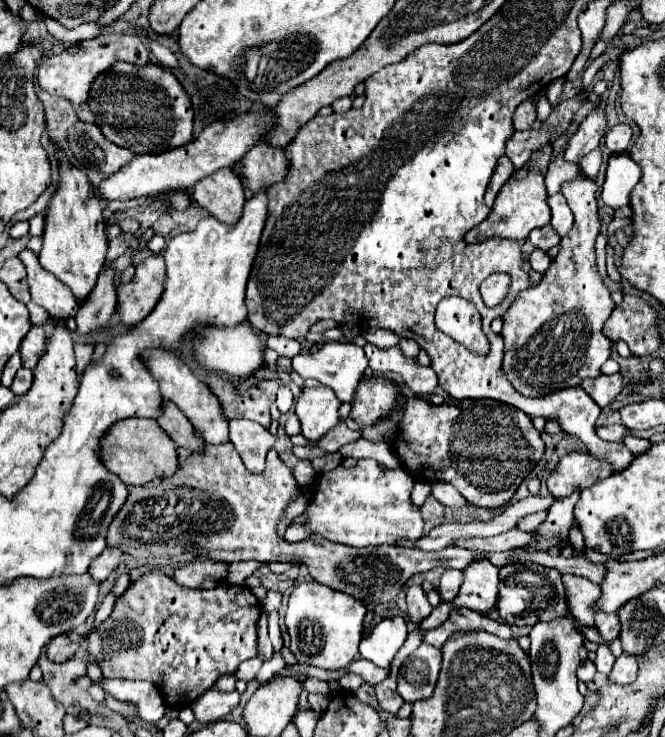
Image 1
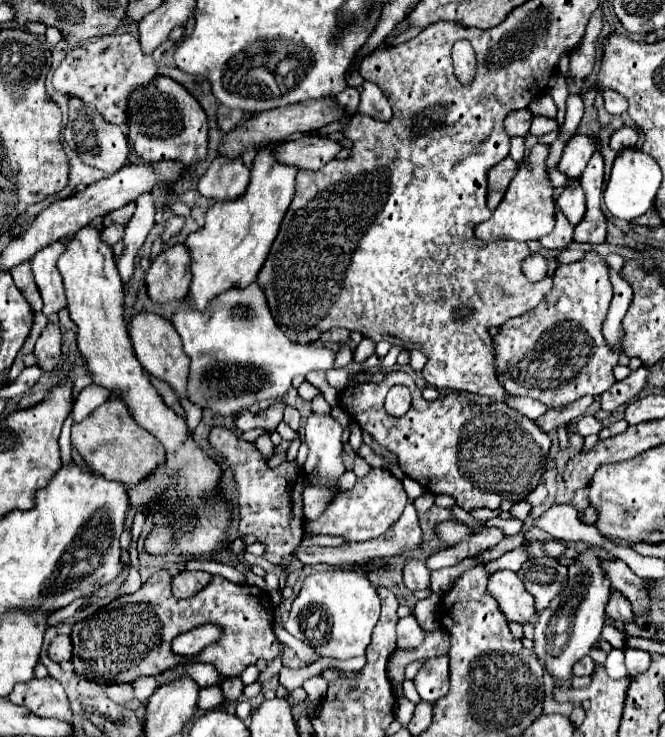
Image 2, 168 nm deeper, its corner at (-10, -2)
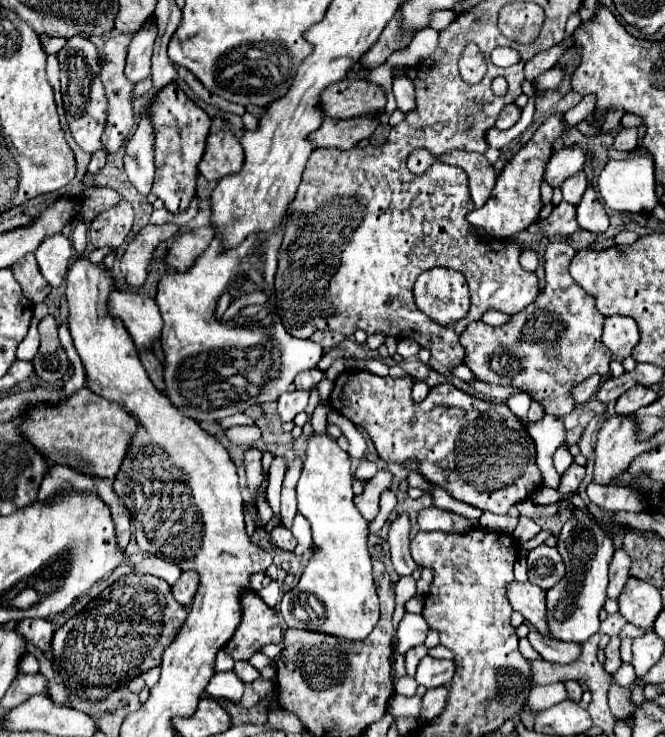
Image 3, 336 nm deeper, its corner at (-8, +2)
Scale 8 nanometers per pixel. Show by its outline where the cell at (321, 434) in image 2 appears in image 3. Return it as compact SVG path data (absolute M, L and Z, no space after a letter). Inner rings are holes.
M314 434L308 442L308 450L306 450L306 460L304 460L304 468L302 468L302 476L298 480L296 486L296 494L298 494L298 512L302 516L306 516L306 520L310 522L312 528L312 542L314 542L314 554L310 556L306 570L298 582L298 586L294 590L288 590L282 598L280 604L280 614L284 616L284 622L290 628L300 628L300 630L316 630L316 632L326 632L332 636L340 636L346 640L364 640L376 626L378 622L378 596L376 596L376 588L372 582L372 562L370 562L370 554L368 554L368 526L370 522L364 520L364 516L360 516L358 508L354 506L354 492L352 492L352 468L350 468L350 456L346 452L340 450L340 446L336 444L334 438L330 438L328 434ZM298 594L308 596L308 600L318 600L322 606L322 614L318 620L310 620L308 612L302 608L304 604L298 604Z

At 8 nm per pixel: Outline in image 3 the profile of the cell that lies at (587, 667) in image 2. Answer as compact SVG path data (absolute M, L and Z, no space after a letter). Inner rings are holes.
M538 630L528 632L528 642L532 648L550 662L560 662L560 664L570 664L580 656L580 646L578 644L568 644L560 640L550 640L550 636L542 636Z

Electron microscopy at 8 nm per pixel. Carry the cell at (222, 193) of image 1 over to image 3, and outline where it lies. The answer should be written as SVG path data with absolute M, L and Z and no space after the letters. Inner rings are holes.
M232 132L208 134L206 150L198 164L198 170L206 180L222 180L222 176L238 172L242 164L244 150Z

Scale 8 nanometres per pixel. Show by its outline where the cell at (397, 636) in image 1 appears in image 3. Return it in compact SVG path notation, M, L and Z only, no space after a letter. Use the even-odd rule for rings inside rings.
M406 612L398 626L396 638L394 638L394 650L400 654L406 654L410 648L424 644L428 630L430 630L430 626L422 614Z

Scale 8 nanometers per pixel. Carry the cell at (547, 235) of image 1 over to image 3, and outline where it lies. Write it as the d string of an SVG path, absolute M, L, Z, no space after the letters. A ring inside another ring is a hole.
M560 202L560 206L556 206L550 214L550 218L540 220L540 224L530 224L528 226L530 232L538 232L542 230L548 238L566 238L570 234L574 234L578 230L576 224L576 206L568 204L568 202Z

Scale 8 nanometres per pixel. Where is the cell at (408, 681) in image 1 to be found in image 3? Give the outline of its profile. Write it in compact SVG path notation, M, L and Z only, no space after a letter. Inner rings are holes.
M424 656L416 670L416 682L426 688L436 686L448 686L454 676L454 662L452 660L440 660L432 656Z

